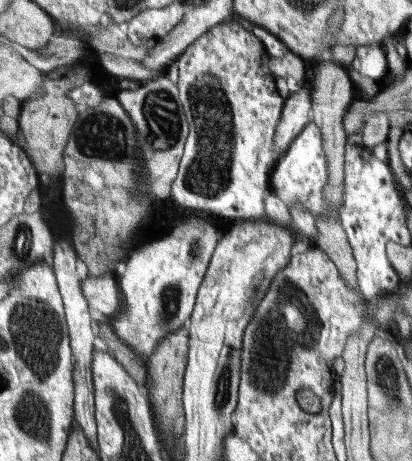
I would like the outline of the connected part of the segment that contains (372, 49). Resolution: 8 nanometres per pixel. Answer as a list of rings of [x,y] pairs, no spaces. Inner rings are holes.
[[[379,43],[359,46],[351,64],[358,72],[378,82],[389,72],[386,53]]]

